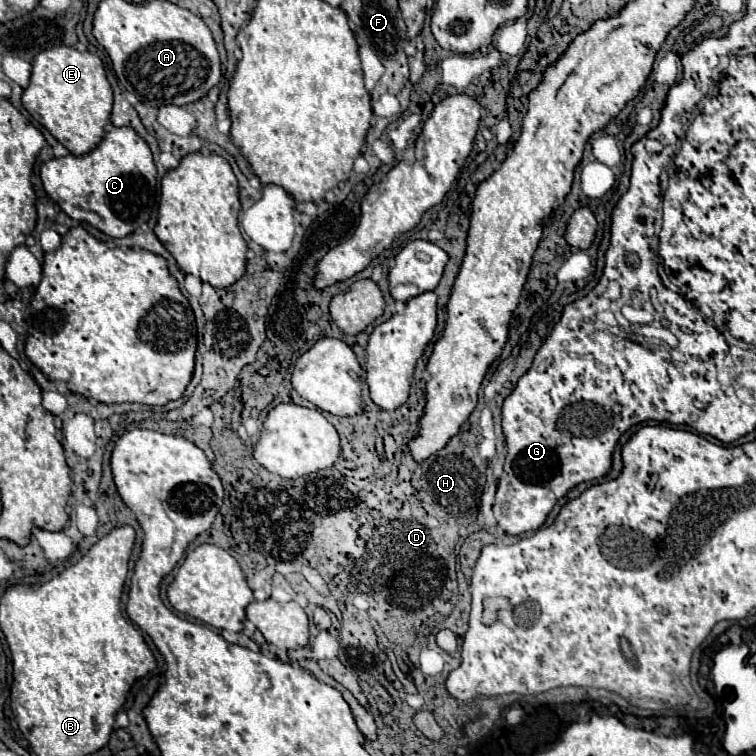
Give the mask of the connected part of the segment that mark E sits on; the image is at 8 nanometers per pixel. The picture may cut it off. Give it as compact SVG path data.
M65 44L39 52L33 60L31 82L23 92L23 106L71 154L91 152L105 134L113 106L113 90L101 58Z

